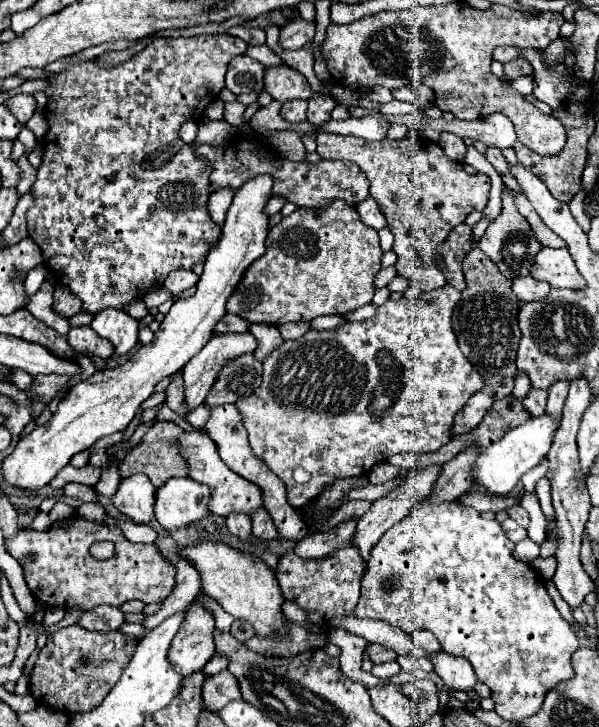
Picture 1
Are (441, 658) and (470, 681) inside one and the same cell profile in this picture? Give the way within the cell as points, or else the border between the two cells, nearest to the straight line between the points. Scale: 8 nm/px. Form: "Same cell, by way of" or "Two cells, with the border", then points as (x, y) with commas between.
Same cell, by way of (456, 667)

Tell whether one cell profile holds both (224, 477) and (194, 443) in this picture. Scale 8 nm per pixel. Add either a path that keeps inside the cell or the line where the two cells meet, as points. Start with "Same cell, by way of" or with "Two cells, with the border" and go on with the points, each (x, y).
Same cell, by way of (205, 444)

